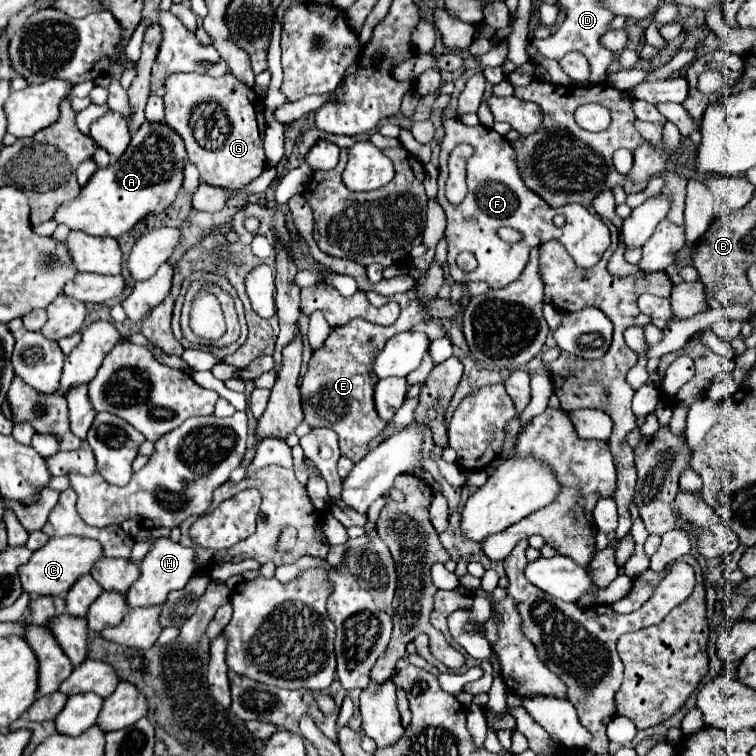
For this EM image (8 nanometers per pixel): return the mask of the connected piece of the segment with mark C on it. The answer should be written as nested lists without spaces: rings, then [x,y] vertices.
[[[53,537],[49,539],[47,545],[43,545],[41,549],[37,549],[29,563],[21,567],[19,575],[21,575],[21,583],[23,583],[23,591],[29,591],[33,597],[41,597],[41,595],[61,595],[65,597],[67,591],[77,583],[79,577],[91,573],[93,565],[103,557],[101,555],[101,543],[97,543],[95,539],[87,539],[87,537]]]

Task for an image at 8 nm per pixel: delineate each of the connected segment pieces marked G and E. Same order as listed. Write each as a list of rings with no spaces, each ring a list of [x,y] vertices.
[[[173,73],[165,81],[165,121],[183,137],[189,161],[199,169],[201,181],[211,185],[227,187],[227,189],[241,189],[251,179],[259,177],[265,169],[265,153],[263,153],[263,129],[265,119],[259,105],[259,99],[253,95],[251,89],[237,81],[231,73],[221,77],[209,77],[199,73]]]
[[[429,199],[427,207],[429,207],[427,209],[427,227],[423,231],[423,245],[427,245],[427,253],[409,261],[411,263],[411,277],[415,279],[415,285],[409,291],[395,295],[395,301],[401,305],[401,315],[395,321],[395,325],[383,327],[383,325],[369,323],[365,319],[351,319],[343,327],[333,327],[329,337],[325,339],[323,347],[313,351],[311,361],[309,361],[309,369],[301,379],[301,405],[303,405],[305,423],[309,423],[311,427],[333,429],[339,435],[341,455],[351,459],[353,463],[359,463],[365,457],[367,443],[375,435],[379,435],[387,425],[379,417],[379,413],[375,409],[375,401],[373,401],[375,385],[379,381],[373,371],[373,361],[375,361],[377,353],[385,347],[385,343],[393,335],[413,329],[419,321],[427,321],[427,319],[435,319],[435,317],[439,317],[439,319],[455,317],[457,311],[460,311],[459,301],[452,303],[449,299],[441,297],[427,301],[427,305],[423,307],[423,299],[419,295],[419,281],[427,273],[427,269],[435,257],[435,247],[445,233],[445,211],[439,205],[439,201]]]

